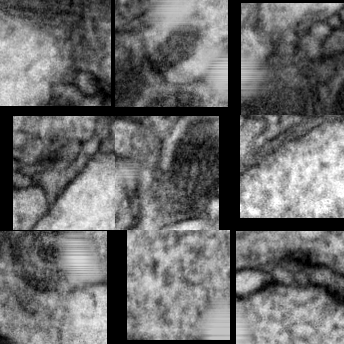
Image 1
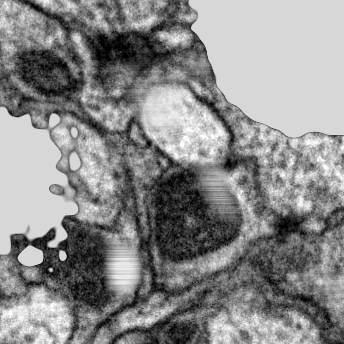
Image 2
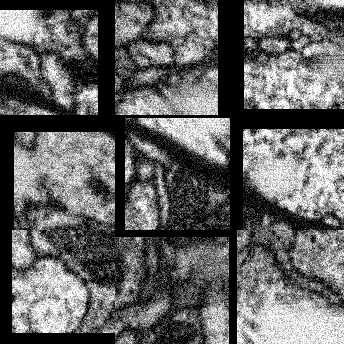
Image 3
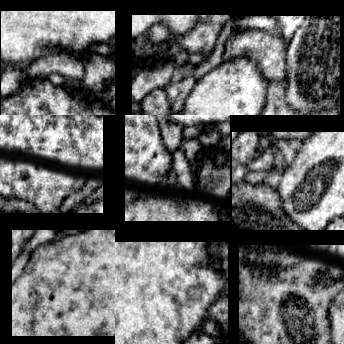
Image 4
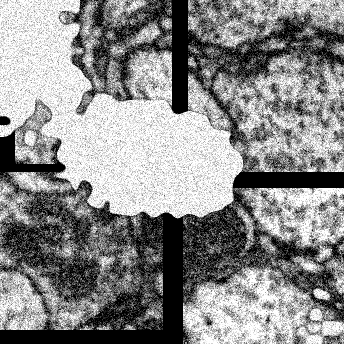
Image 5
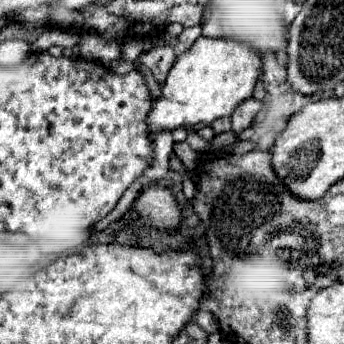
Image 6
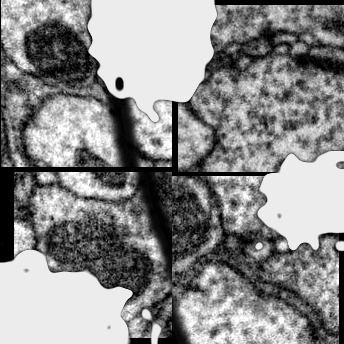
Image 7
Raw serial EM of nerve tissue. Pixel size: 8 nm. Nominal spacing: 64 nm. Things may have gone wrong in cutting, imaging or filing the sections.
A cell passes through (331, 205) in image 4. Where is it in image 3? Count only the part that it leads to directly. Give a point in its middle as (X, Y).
(78, 160)

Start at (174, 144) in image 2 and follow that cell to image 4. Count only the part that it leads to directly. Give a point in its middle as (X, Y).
(229, 101)

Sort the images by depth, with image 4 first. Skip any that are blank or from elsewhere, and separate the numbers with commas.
4, 6, 1, 5, 7, 3, 2

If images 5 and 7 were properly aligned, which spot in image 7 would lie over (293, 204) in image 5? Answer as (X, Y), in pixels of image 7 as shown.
(256, 198)

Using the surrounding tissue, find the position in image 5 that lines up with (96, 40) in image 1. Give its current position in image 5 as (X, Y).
(119, 265)

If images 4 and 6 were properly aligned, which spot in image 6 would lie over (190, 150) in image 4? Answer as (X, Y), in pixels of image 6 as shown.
(183, 146)

